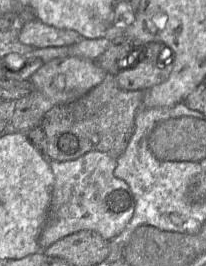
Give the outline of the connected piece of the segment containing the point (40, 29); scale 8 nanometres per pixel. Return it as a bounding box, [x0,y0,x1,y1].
[19,19,82,49]

